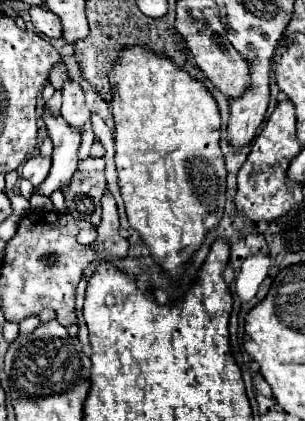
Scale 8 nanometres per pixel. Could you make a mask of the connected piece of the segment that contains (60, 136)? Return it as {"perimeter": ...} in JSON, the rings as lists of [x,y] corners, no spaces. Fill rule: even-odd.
{"perimeter":[[[43,116],[45,126],[49,130],[49,138],[53,140],[53,156],[51,156],[51,172],[45,178],[45,182],[39,188],[33,188],[33,192],[51,196],[55,190],[61,190],[65,184],[71,182],[71,176],[77,170],[77,148],[81,142],[81,134],[71,130],[69,124],[57,116]]]}

